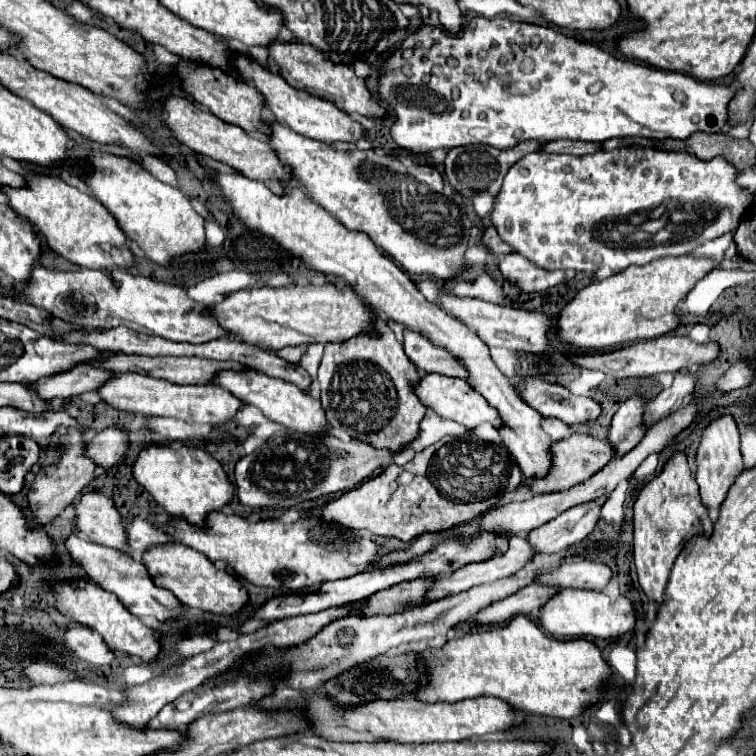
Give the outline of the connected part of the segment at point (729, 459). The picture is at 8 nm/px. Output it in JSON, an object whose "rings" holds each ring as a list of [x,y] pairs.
{"rings":[[[725,415],[703,429],[703,437],[701,437],[701,445],[697,449],[695,463],[697,463],[697,483],[699,483],[699,493],[701,493],[703,505],[707,509],[719,509],[723,499],[727,497],[729,487],[735,483],[737,475],[741,475],[745,469],[741,451],[739,451],[739,431],[737,431],[733,417]]]}

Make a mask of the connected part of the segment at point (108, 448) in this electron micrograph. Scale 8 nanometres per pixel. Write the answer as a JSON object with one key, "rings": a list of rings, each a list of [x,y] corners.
{"rings":[[[119,427],[99,431],[85,443],[85,455],[95,463],[97,469],[111,469],[127,451],[127,433]]]}

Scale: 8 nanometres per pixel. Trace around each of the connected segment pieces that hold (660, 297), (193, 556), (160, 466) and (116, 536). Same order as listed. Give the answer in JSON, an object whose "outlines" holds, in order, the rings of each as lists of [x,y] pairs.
{"outlines":[[[[663,257],[643,267],[631,265],[609,279],[593,281],[561,311],[559,337],[581,349],[605,349],[667,335],[681,323],[675,313],[677,305],[715,267],[713,257]]],[[[171,543],[169,547],[153,547],[153,551],[147,551],[143,555],[143,563],[151,579],[159,587],[171,591],[187,607],[197,607],[201,611],[231,617],[237,615],[249,601],[247,589],[231,573],[217,569],[203,553],[181,543]]],[[[173,443],[169,447],[145,447],[133,465],[133,477],[151,493],[157,505],[167,509],[169,515],[185,519],[195,527],[205,527],[207,515],[221,511],[235,497],[235,485],[229,481],[219,461],[203,449],[187,447],[183,443]]],[[[85,493],[75,503],[77,529],[93,543],[127,553],[127,529],[113,499],[103,493]]]]}

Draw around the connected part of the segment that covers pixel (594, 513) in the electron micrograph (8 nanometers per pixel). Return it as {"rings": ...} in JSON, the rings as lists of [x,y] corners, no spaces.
{"rings":[[[601,501],[577,505],[561,513],[557,519],[529,531],[527,541],[535,553],[563,551],[565,547],[577,545],[587,535],[591,535],[595,523],[599,521],[599,511],[601,511]]]}

